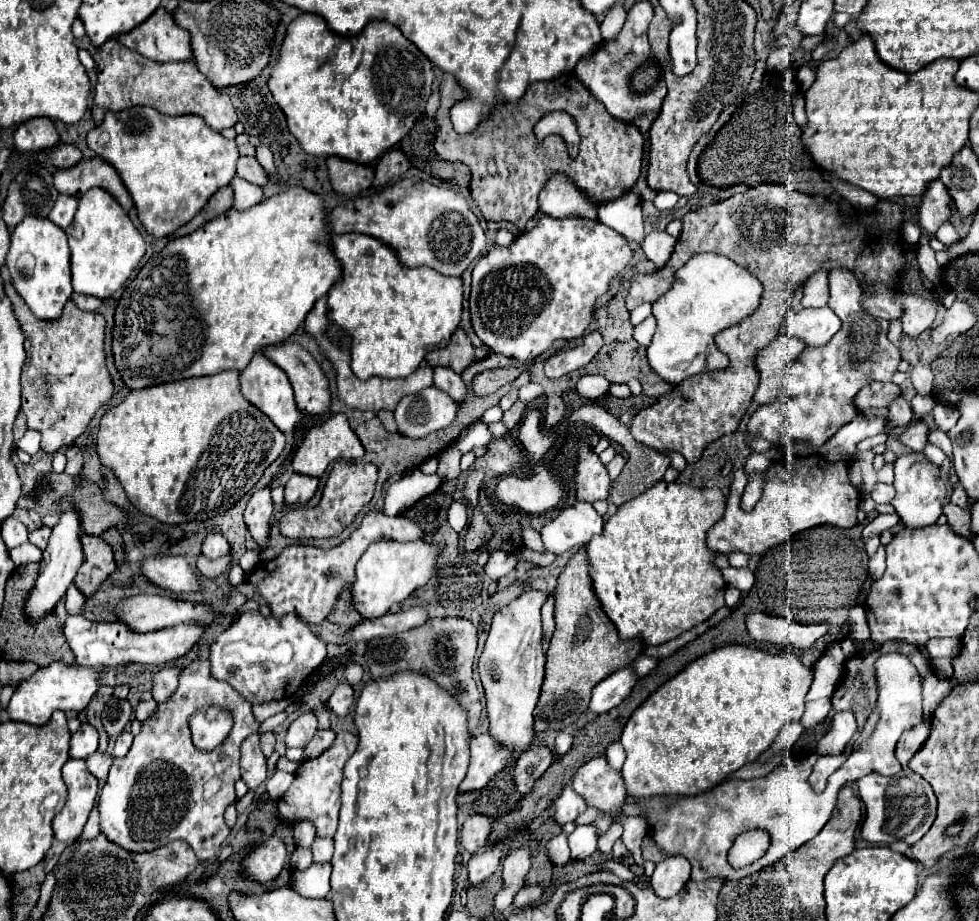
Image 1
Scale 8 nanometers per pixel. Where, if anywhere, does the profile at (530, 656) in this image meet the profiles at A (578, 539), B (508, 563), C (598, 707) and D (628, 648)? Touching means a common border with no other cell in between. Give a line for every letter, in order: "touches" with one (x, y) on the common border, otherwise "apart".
A: apart
B: apart
C: apart
D: touches (539, 694)

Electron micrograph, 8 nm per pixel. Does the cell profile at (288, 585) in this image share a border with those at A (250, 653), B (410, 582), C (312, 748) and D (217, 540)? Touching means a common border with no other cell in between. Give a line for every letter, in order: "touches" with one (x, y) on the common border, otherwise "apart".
A: touches (296, 615)
B: touches (366, 549)
C: apart
D: apart

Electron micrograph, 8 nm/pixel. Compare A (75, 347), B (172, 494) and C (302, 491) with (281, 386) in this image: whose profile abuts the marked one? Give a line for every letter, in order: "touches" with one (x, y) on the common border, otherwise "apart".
A: apart
B: touches (258, 408)
C: apart

